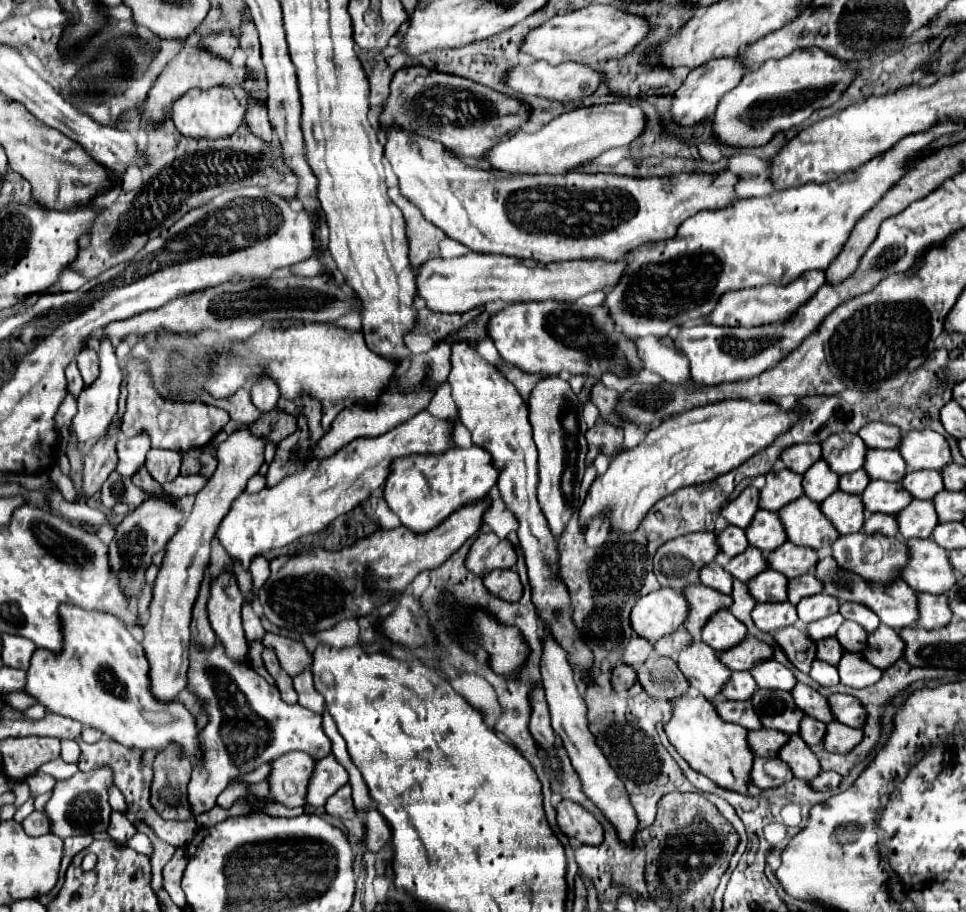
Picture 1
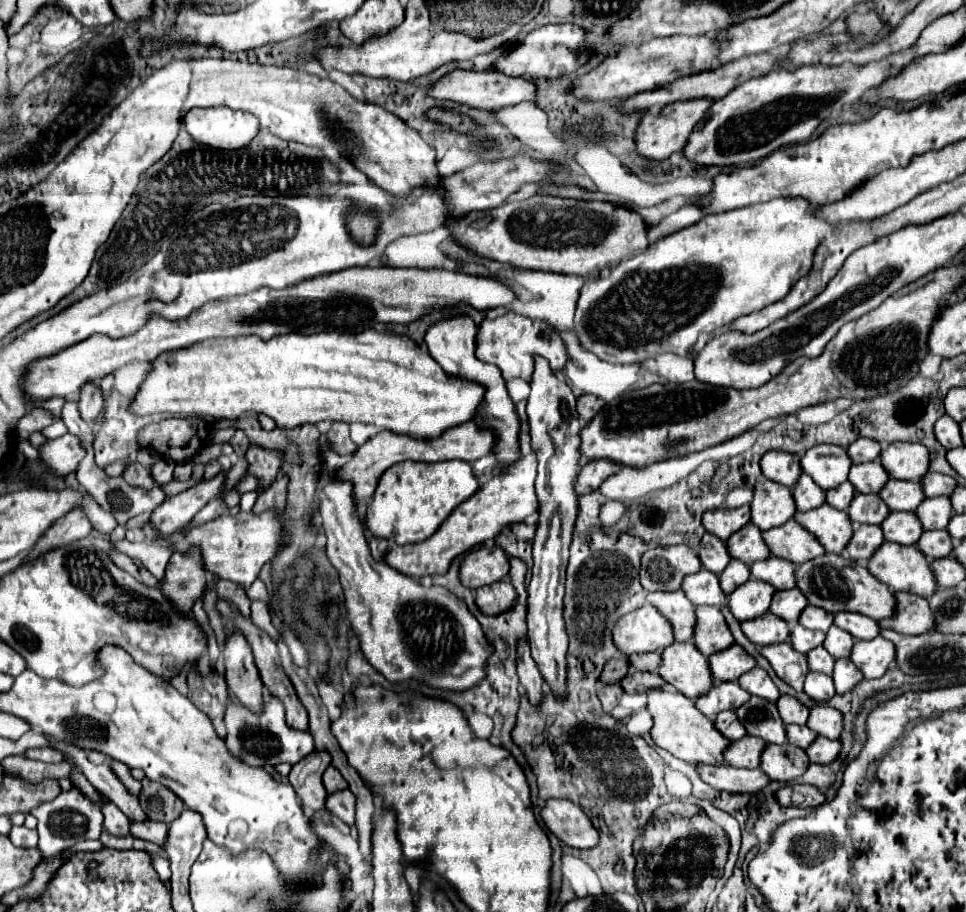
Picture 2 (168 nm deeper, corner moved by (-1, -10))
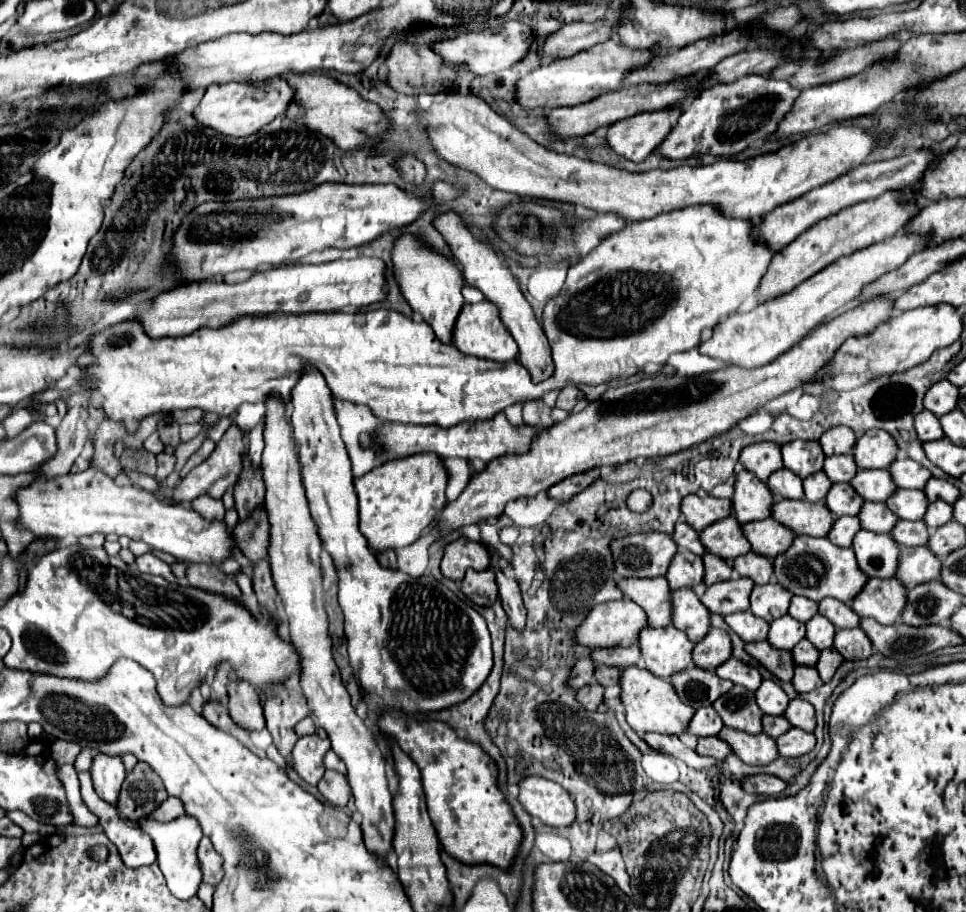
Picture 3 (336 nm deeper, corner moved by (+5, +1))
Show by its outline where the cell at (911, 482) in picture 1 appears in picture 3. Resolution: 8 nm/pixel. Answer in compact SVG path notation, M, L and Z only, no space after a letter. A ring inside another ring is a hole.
M864 469L858 471L856 477L850 481L852 489L864 499L864 501L886 501L896 485L886 469Z

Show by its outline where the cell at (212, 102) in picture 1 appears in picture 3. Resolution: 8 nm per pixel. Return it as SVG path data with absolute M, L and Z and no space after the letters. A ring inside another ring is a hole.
M274 79L266 83L264 87L260 85L250 85L250 83L240 83L240 81L230 81L224 85L210 85L208 91L204 93L200 105L194 109L194 115L200 123L232 137L244 137L250 133L256 133L270 121L274 121L280 113L286 111L288 103L294 97L294 89L286 85L282 79Z

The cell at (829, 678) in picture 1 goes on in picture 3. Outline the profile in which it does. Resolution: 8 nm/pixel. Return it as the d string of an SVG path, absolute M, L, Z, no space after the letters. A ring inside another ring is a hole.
M796 667L794 677L792 677L792 685L798 693L808 693L808 691L820 687L822 681L820 681L814 667Z

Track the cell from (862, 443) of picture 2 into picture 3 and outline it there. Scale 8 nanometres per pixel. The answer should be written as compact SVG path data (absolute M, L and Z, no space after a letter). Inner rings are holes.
M832 427L822 433L818 443L824 449L824 455L842 455L852 451L856 443L856 435L848 427Z

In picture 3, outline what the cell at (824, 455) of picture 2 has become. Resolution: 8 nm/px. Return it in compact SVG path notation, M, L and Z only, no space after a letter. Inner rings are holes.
M802 439L790 441L788 445L782 445L780 451L782 451L784 467L802 479L822 471L824 453L818 441L802 441Z

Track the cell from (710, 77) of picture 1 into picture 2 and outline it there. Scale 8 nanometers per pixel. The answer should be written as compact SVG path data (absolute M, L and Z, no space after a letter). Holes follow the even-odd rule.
M698 98L698 100L680 100L674 104L666 104L660 114L646 114L638 126L636 132L636 144L638 144L638 152L642 156L648 156L652 160L664 160L668 158L672 152L678 152L686 146L692 130L698 126L698 122L702 120L702 116L706 116L710 104L714 104L712 98Z

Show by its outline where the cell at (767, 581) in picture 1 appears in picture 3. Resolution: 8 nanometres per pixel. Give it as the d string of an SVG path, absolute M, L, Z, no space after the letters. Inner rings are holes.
M746 577L722 581L710 585L700 597L700 601L706 605L710 613L718 613L724 617L748 609L748 593L752 591L752 587L752 581L748 581Z

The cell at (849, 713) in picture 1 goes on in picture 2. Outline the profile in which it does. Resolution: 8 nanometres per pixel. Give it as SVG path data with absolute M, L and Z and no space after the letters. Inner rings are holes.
M818 704L810 710L808 728L812 728L820 736L838 740L844 728L844 716L842 712L838 712L836 708L830 708L828 704Z

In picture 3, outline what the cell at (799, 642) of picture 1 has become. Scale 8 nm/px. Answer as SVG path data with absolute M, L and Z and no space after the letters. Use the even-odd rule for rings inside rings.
M768 641L760 643L746 643L744 651L752 655L758 663L762 663L772 675L776 675L780 681L790 681L794 673L792 655L788 651L778 651L768 645Z

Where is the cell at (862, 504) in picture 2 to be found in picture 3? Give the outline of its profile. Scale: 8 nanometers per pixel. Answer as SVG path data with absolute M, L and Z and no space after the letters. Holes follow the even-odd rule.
M848 483L832 485L832 489L826 495L826 507L832 511L834 519L842 515L858 515L862 503L864 499L852 493L852 487Z

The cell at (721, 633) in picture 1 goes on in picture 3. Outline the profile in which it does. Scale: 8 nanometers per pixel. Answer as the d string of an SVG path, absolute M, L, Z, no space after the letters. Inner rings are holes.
M692 589L672 591L672 625L686 633L692 643L706 637L710 629L710 611L702 605L700 597Z

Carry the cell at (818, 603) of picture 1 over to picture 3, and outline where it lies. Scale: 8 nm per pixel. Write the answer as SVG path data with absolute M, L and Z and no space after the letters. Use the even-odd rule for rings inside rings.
M792 597L790 609L788 609L788 615L790 615L790 617L806 623L806 621L812 619L816 613L818 613L818 603L816 603L816 601L806 599L806 597Z

